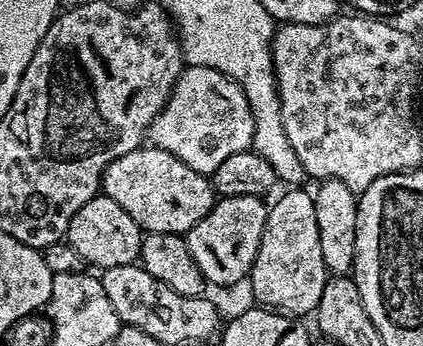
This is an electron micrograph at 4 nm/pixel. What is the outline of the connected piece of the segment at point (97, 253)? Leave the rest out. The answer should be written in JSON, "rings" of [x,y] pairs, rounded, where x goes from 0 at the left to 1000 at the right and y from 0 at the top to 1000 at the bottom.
{"rings":[[[239,555],[203,578],[203,590],[194,590],[184,613],[175,613],[156,697],[210,772],[229,769],[217,775],[243,786],[281,769],[310,769],[329,749],[336,668],[331,650],[281,590],[270,590],[270,578]]]}

